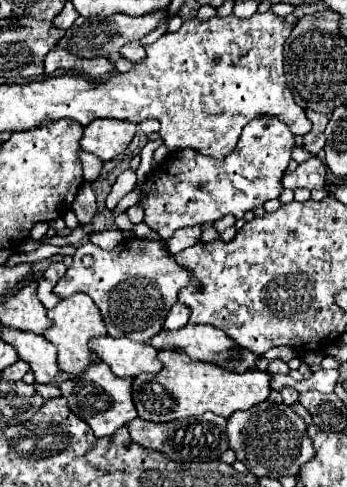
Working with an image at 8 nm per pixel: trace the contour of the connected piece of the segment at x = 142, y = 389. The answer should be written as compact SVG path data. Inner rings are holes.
M161 350L159 358L163 362L163 370L157 376L139 374L133 378L133 402L139 418L143 420L171 422L187 416L201 416L207 410L229 418L233 412L249 410L269 398L269 374L263 370L247 370L237 374L211 362L193 360L179 350ZM153 386L159 386L161 392L155 392Z

